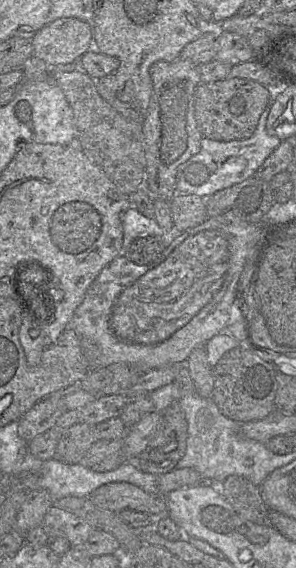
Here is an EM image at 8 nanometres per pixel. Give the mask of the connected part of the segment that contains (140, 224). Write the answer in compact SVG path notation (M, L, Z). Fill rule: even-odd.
M130 207L123 215L123 252L139 237L156 236L169 246L181 232L177 229L163 230L155 219L142 215L135 207Z

